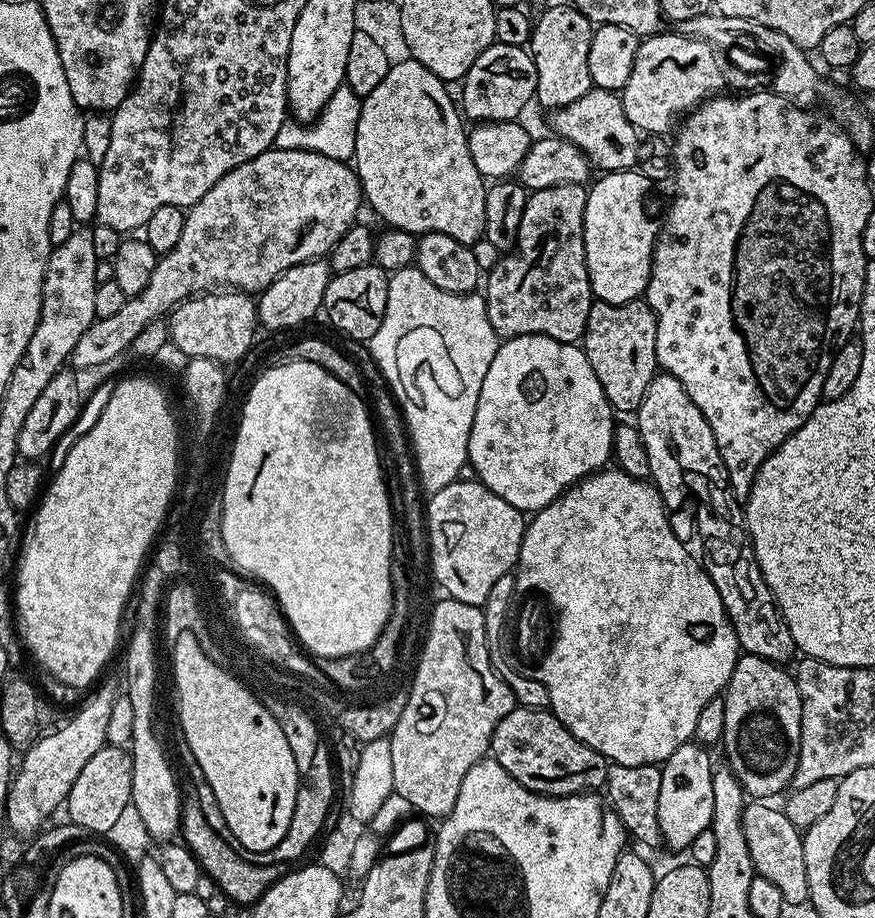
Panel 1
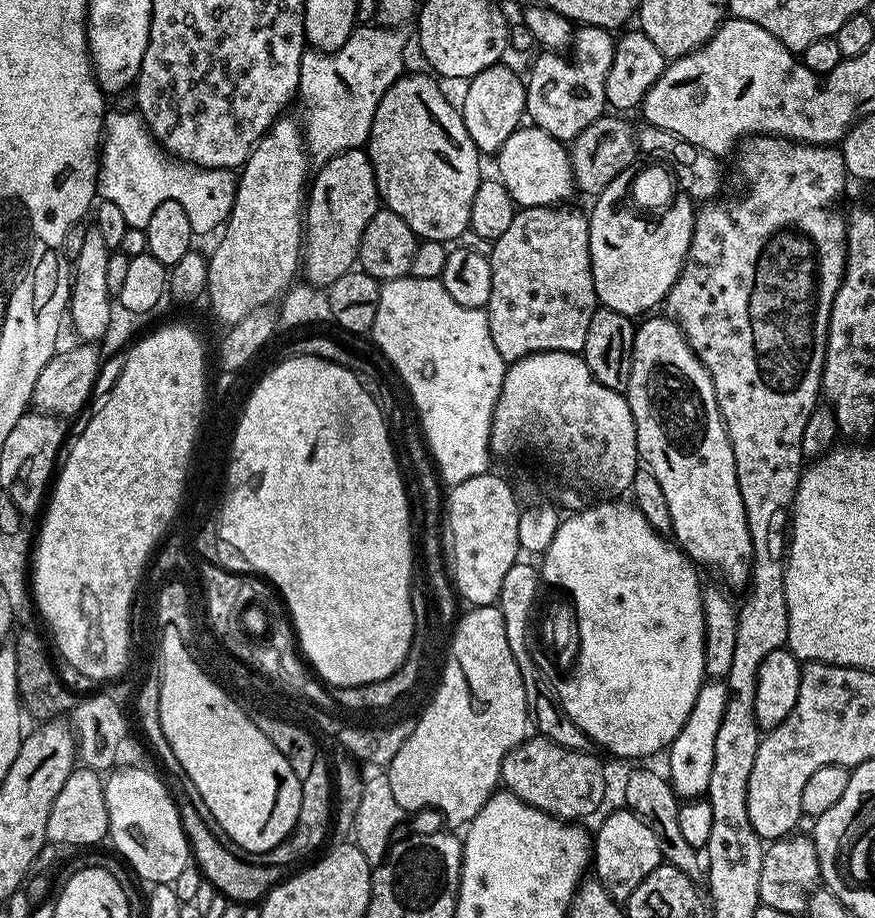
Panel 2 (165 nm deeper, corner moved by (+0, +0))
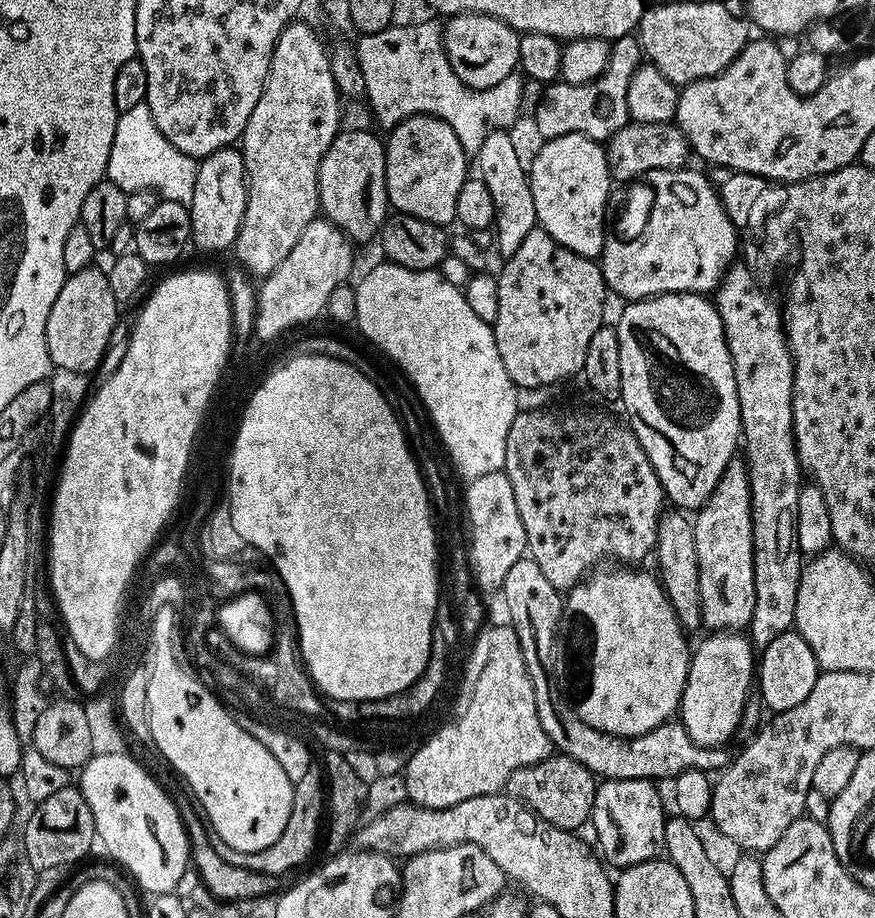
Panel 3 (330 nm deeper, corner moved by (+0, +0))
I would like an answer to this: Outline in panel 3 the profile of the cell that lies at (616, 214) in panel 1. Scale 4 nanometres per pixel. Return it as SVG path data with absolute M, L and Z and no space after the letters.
M687 167L678 168L675 172L659 173L656 193L655 211L650 222L646 223L639 238L633 243L610 241L605 239L604 251L598 263L604 271L604 282L609 293L617 292L621 301L646 300L650 296L665 296L671 292L694 292L697 294L715 293L726 269L728 260L737 259L738 229L732 224L729 209L720 201L712 184L700 172L688 172Z

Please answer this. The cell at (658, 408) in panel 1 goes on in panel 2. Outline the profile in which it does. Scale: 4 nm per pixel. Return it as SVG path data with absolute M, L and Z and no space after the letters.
M664 314L656 315L639 321L632 351L630 382L626 389L628 405L636 423L636 445L640 459L654 474L654 478L658 478L662 494L666 494L666 506L670 506L672 519L671 535L684 555L697 565L705 564L713 568L729 589L747 589L752 579L750 526L746 522L746 510L738 490L734 450L718 410L714 382L675 319Z

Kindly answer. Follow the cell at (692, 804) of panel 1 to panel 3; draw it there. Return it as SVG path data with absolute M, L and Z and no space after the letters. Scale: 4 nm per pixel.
M712 632L701 642L695 645L688 662L688 677L682 690L679 723L683 724L686 734L694 738L699 748L722 748L729 742L732 735L737 735L740 719L744 713L744 705L750 699L750 691L754 688L754 645L747 635L740 632Z

